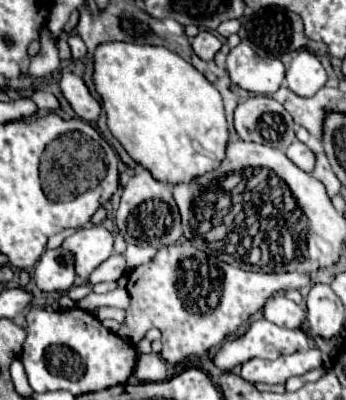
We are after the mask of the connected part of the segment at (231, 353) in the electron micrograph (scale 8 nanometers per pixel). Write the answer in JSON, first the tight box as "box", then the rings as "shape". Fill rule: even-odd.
{"box":[215,318,309,370],"shape":[[[261,318],[255,320],[245,336],[229,338],[215,356],[215,366],[221,370],[231,370],[251,358],[277,358],[281,354],[293,354],[309,348],[309,338],[301,330],[285,330],[273,322]]]}

